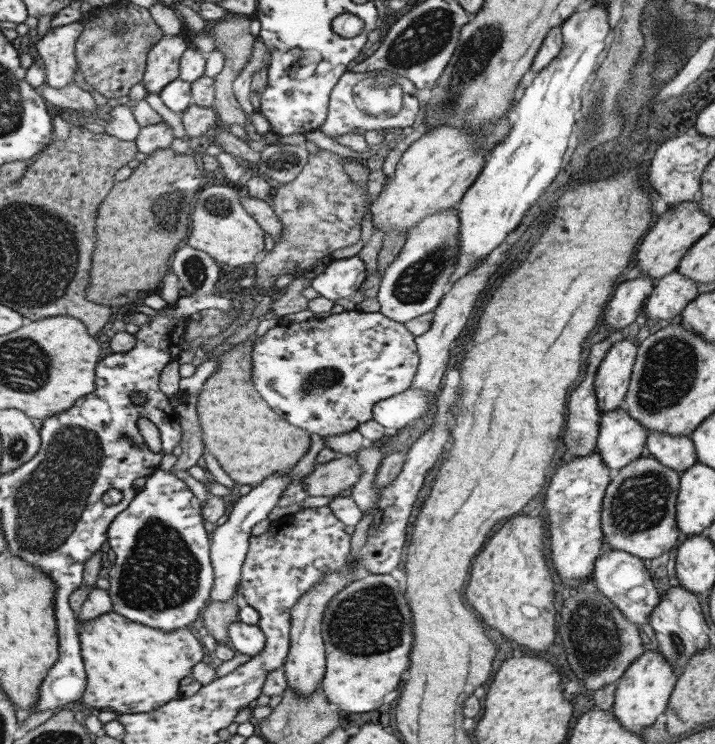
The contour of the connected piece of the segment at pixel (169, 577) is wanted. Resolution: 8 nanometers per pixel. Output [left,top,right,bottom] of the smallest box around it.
[105,468,214,632]

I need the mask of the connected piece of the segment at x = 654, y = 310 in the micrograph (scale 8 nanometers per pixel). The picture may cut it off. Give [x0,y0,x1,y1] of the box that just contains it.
[642,270,697,324]

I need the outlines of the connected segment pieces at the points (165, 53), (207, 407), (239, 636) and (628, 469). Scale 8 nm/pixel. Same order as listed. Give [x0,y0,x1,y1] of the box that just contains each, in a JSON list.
[[141,34,189,94],[195,337,309,486],[227,620,265,657],[600,453,679,560]]

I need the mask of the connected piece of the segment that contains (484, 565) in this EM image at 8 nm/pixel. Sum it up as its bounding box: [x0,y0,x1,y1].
[464,516,555,652]

